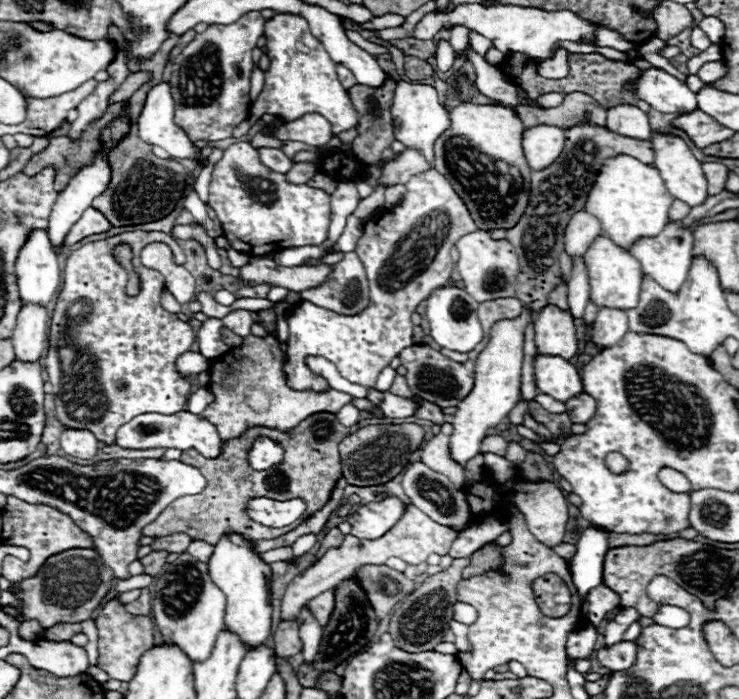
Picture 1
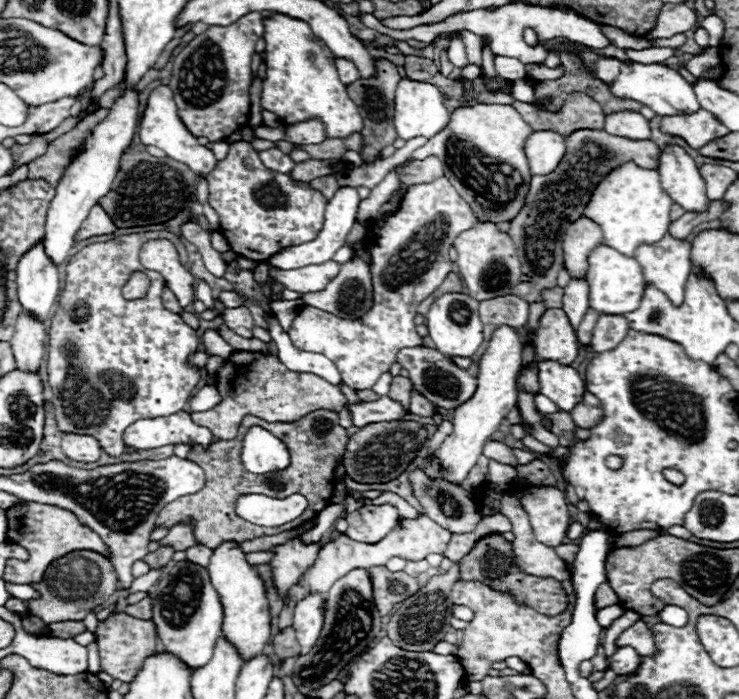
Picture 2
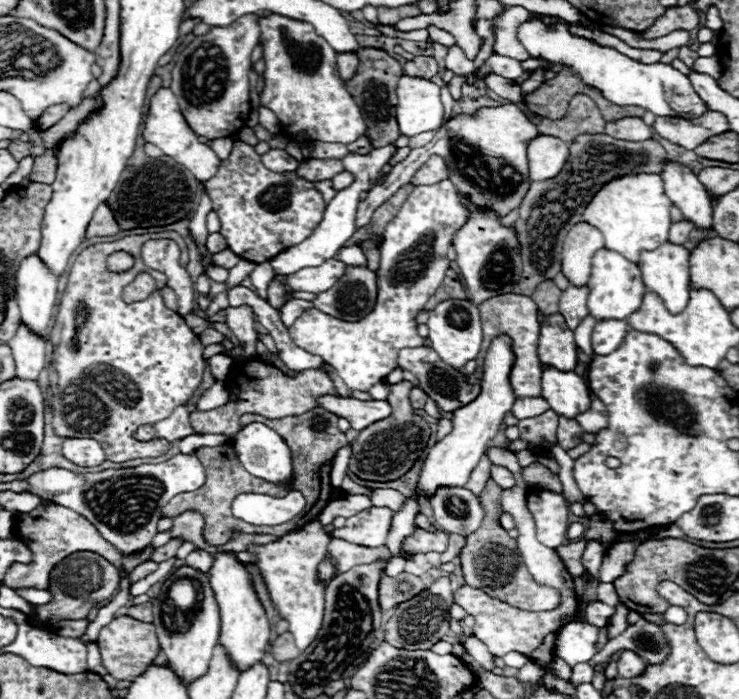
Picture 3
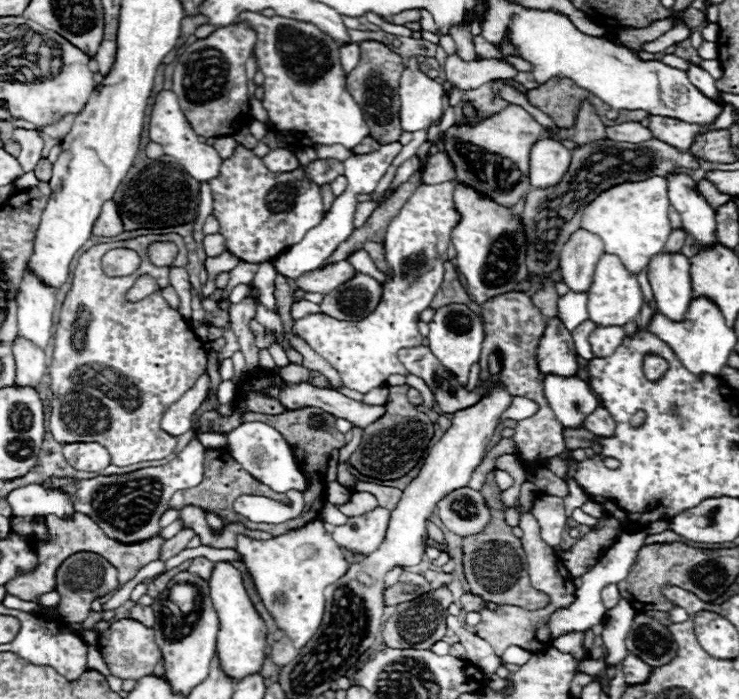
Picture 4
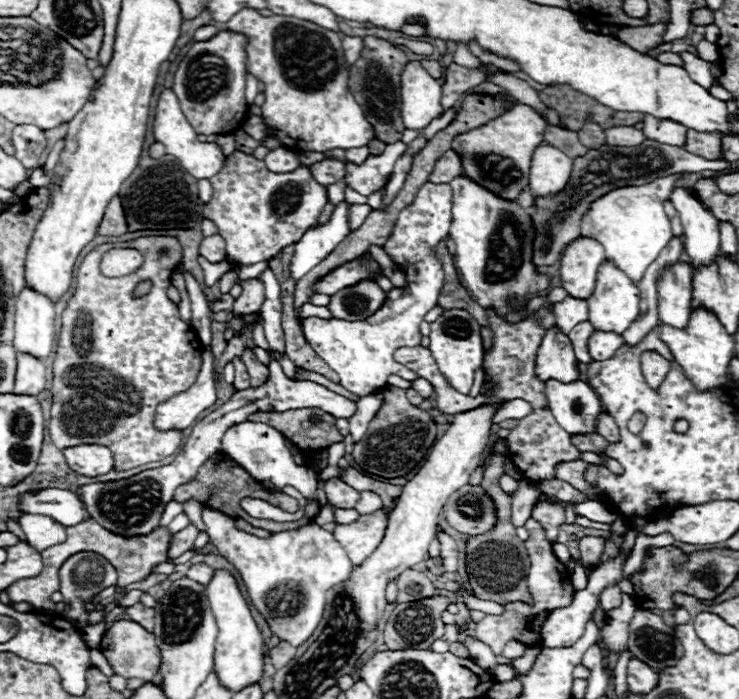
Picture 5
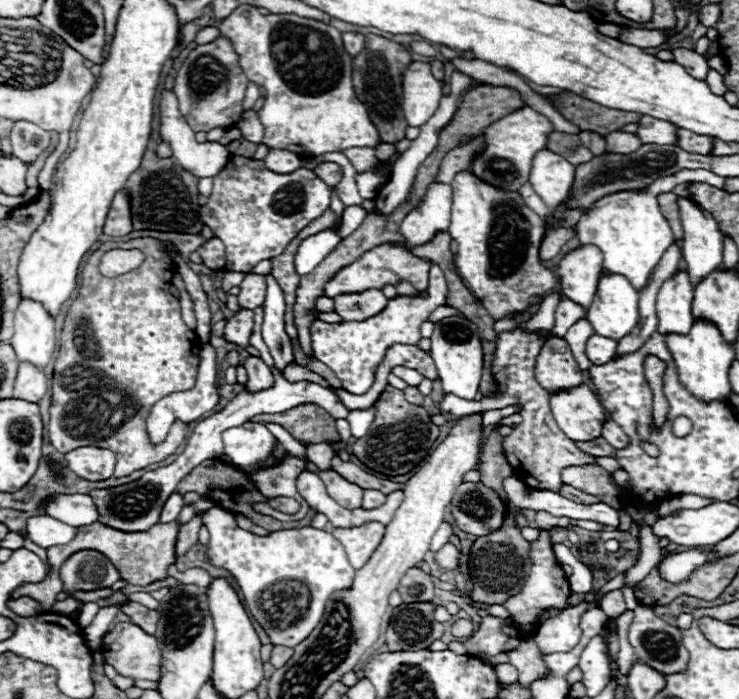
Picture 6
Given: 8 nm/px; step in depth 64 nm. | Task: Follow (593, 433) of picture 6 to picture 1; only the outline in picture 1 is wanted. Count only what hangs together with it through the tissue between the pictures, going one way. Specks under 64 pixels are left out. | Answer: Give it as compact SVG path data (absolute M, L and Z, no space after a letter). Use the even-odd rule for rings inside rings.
M538 354L534 358L536 388L566 404L572 396L582 392L582 380L578 370L564 358Z

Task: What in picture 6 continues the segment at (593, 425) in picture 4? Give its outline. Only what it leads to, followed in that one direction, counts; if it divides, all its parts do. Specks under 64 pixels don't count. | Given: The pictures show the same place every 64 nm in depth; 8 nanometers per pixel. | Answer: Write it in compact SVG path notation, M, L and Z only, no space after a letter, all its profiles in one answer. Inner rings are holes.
M606 420L602 424L602 438L606 438L608 444L612 444L614 448L622 448L622 446L628 444L628 438L626 438L624 430L614 420Z

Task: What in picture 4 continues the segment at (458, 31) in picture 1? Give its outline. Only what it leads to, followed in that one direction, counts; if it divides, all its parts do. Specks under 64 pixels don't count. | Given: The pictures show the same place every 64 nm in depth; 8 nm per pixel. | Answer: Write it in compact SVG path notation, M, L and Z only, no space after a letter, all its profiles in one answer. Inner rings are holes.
M450 54L444 62L444 76L446 90L450 90L450 84L456 84L460 90L472 90L496 78L514 78L516 70L506 60L466 62L458 54Z

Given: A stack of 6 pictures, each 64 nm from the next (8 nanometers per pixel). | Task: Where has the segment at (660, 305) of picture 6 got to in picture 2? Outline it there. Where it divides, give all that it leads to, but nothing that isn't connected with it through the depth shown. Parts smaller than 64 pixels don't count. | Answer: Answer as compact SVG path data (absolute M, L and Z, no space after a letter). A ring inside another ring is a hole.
M668 232L662 240L642 244L634 252L646 282L658 286L674 304L682 304L684 300L684 286L692 272L690 248L692 242L678 240Z

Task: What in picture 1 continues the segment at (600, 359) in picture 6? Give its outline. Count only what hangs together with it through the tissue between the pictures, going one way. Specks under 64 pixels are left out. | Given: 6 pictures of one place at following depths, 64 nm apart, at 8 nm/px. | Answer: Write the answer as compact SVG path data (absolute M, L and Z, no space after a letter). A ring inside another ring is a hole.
M602 306L598 310L598 316L592 324L592 342L598 348L608 348L614 342L622 340L622 336L628 332L628 316L626 310L606 308Z

